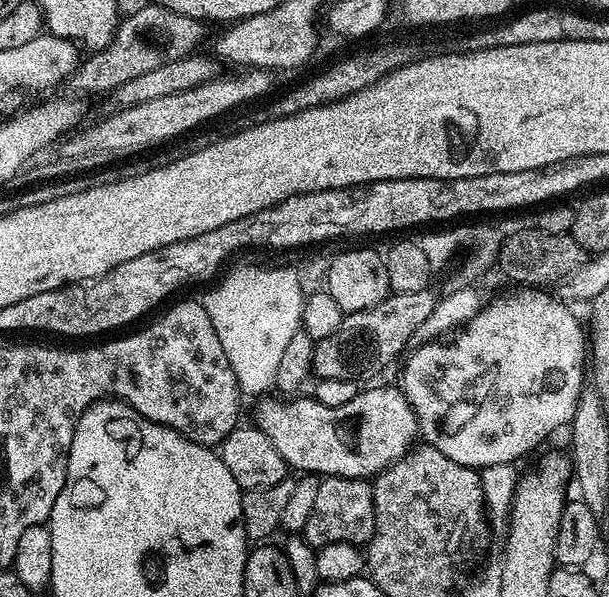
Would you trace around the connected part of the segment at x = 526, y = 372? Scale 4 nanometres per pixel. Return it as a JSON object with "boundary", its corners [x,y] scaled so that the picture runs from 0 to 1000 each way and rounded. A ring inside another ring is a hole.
{"boundary":[[[851,481],[846,491],[831,491],[826,497],[813,501],[806,511],[793,509],[790,518],[770,539],[760,544],[755,556],[744,566],[745,581],[736,581],[732,588],[732,608],[739,608],[739,615],[745,615],[745,635],[752,635],[752,668],[759,665],[759,645],[755,642],[768,642],[768,652],[778,652],[778,665],[768,668],[772,682],[752,682],[749,698],[739,698],[739,705],[726,705],[732,712],[706,712],[703,705],[703,730],[696,734],[698,744],[708,745],[716,755],[722,755],[729,762],[736,762],[736,769],[742,769],[757,779],[770,779],[775,786],[790,787],[801,779],[831,777],[849,774],[849,765],[857,765],[862,759],[870,759],[877,752],[877,745],[883,745],[895,735],[901,725],[910,725],[916,717],[928,714],[943,700],[943,690],[949,680],[952,662],[959,657],[956,645],[956,625],[959,631],[959,616],[966,608],[966,568],[959,559],[959,544],[949,539],[949,531],[934,518],[928,503],[918,501],[915,496],[901,497],[901,489],[892,487],[888,482]]]}

